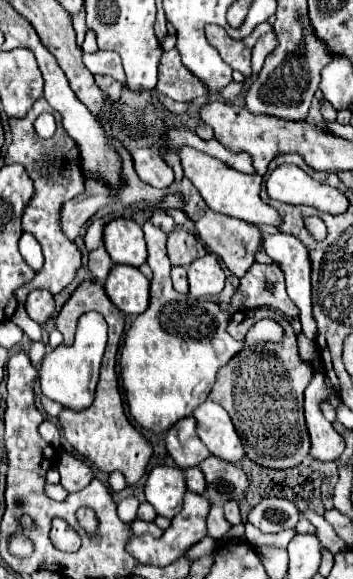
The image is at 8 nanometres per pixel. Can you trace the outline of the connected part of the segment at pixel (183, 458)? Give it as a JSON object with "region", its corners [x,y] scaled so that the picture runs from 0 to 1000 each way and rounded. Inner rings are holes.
{"region":[[[547,718],[507,725],[507,732],[473,746],[467,770],[507,808],[564,805],[581,791],[598,788],[586,770],[558,753],[558,729]]]}

